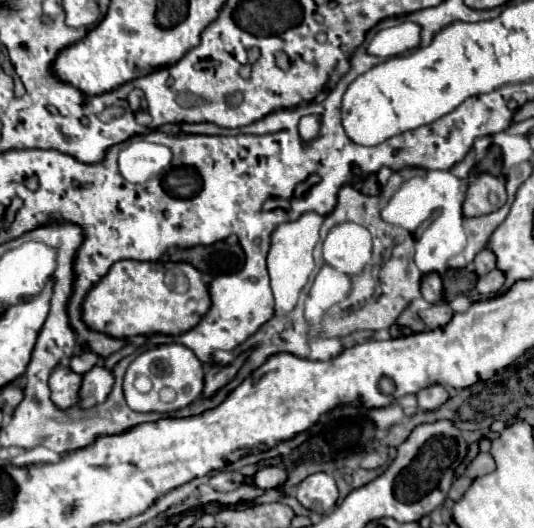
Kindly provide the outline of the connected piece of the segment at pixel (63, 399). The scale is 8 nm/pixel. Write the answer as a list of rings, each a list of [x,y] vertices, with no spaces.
[[[56,366],[48,384],[52,390],[52,402],[60,410],[68,410],[80,402],[82,376],[72,372],[68,366]]]

